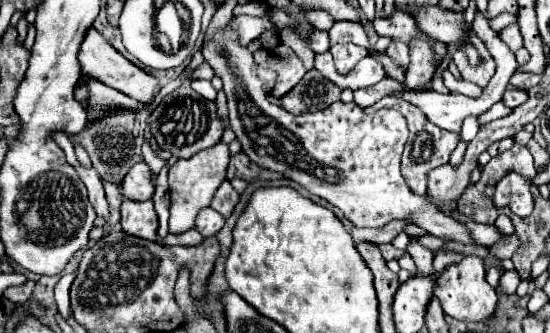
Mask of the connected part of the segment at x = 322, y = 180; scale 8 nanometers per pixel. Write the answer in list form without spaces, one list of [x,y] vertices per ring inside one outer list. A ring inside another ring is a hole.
[[[218,31],[204,43],[202,55],[224,81],[230,127],[242,151],[246,151],[256,165],[278,171],[310,193],[330,201],[356,227],[382,227],[392,219],[412,219],[414,225],[434,237],[480,247],[464,223],[426,205],[424,197],[414,195],[406,187],[400,175],[400,155],[408,141],[408,127],[398,111],[380,109],[366,115],[354,101],[336,101],[316,113],[292,115],[266,99],[276,75],[254,63],[252,53],[238,45],[236,33]]]

